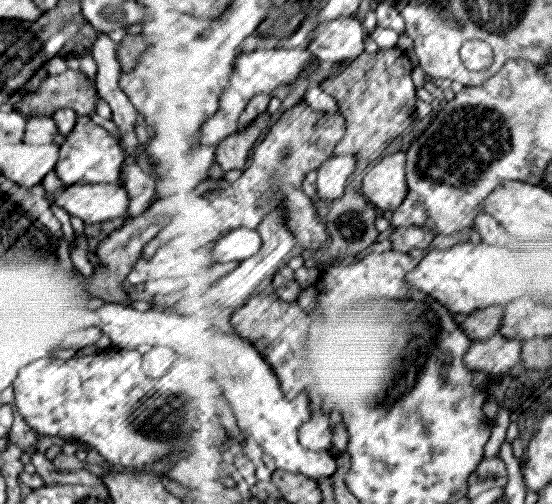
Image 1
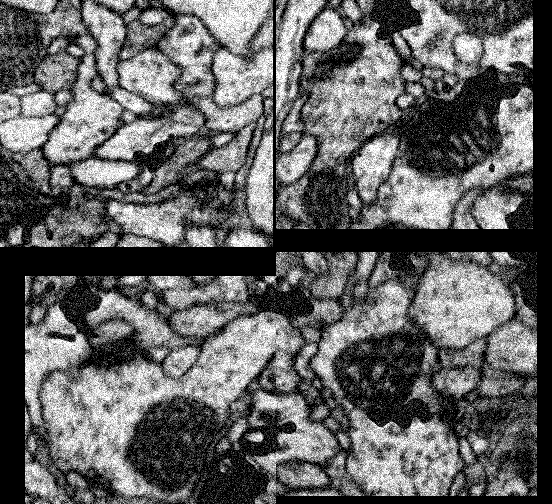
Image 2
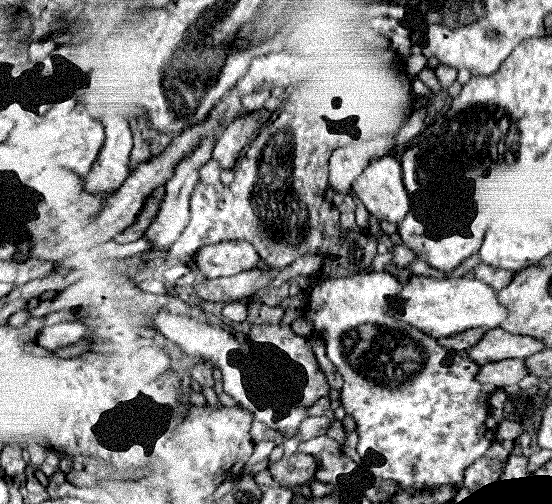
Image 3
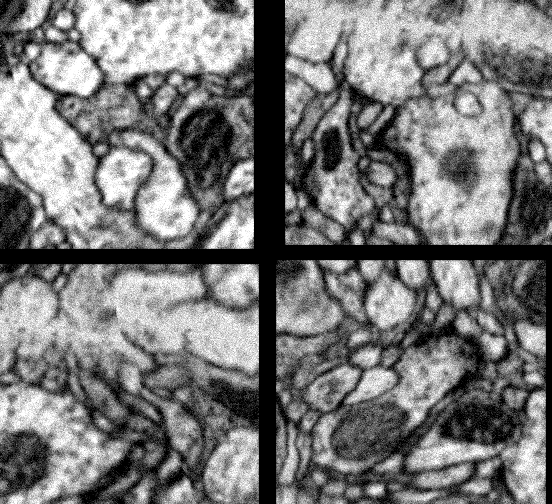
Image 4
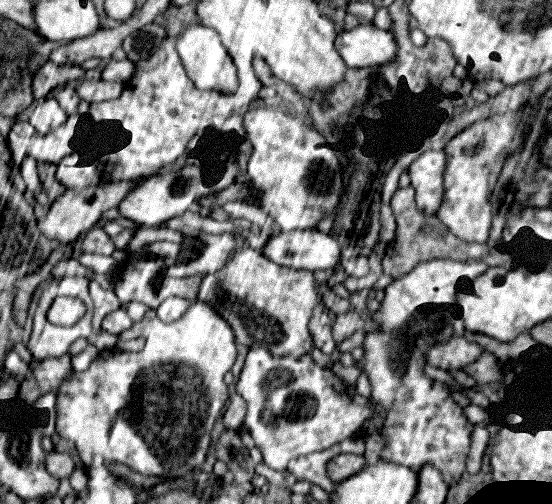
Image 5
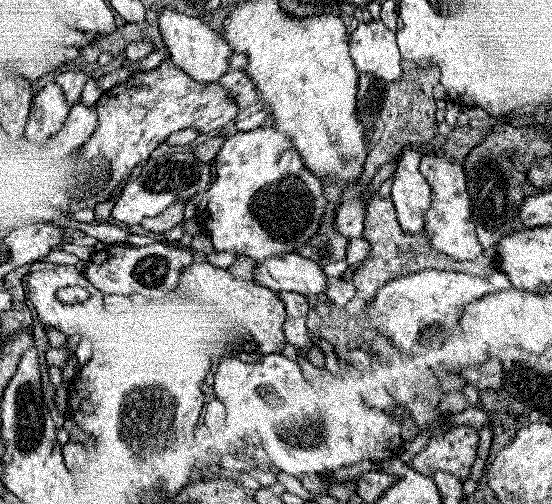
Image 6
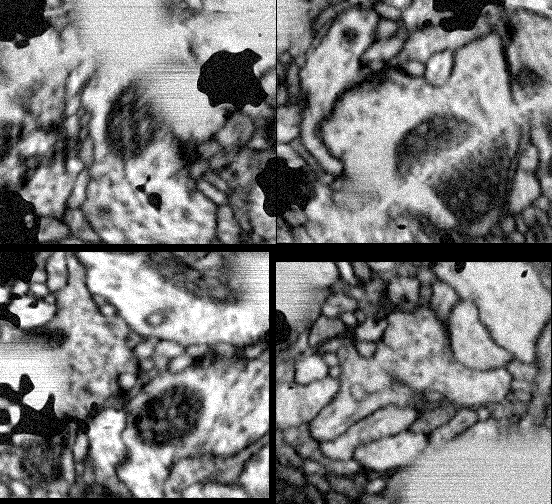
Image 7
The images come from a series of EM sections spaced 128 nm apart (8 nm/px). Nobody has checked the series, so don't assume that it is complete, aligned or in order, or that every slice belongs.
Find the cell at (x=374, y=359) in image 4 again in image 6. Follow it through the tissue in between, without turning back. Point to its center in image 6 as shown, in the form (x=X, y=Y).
(x=74, y=85)

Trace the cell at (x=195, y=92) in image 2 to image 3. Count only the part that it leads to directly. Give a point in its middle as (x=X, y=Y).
(x=258, y=9)

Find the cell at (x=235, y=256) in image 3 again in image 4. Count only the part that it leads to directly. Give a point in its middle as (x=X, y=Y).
(x=32, y=301)

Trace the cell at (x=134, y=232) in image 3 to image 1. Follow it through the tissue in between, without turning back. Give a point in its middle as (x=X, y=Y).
(x=121, y=251)

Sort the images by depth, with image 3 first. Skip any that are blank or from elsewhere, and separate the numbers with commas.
3, 1, 2, 7, 5, 6, 4

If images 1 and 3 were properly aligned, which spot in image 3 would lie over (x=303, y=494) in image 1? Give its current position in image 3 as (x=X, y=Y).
(x=316, y=472)

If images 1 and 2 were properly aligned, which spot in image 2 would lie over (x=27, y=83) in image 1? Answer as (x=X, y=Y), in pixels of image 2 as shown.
(x=20, y=69)

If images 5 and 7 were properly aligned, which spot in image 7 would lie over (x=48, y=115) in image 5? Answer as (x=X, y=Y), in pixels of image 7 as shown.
(x=316, y=366)

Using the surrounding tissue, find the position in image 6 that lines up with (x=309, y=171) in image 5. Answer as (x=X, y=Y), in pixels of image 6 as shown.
(x=272, y=192)

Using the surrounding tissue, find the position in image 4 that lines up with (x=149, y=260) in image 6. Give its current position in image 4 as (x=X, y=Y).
(x=444, y=3)

